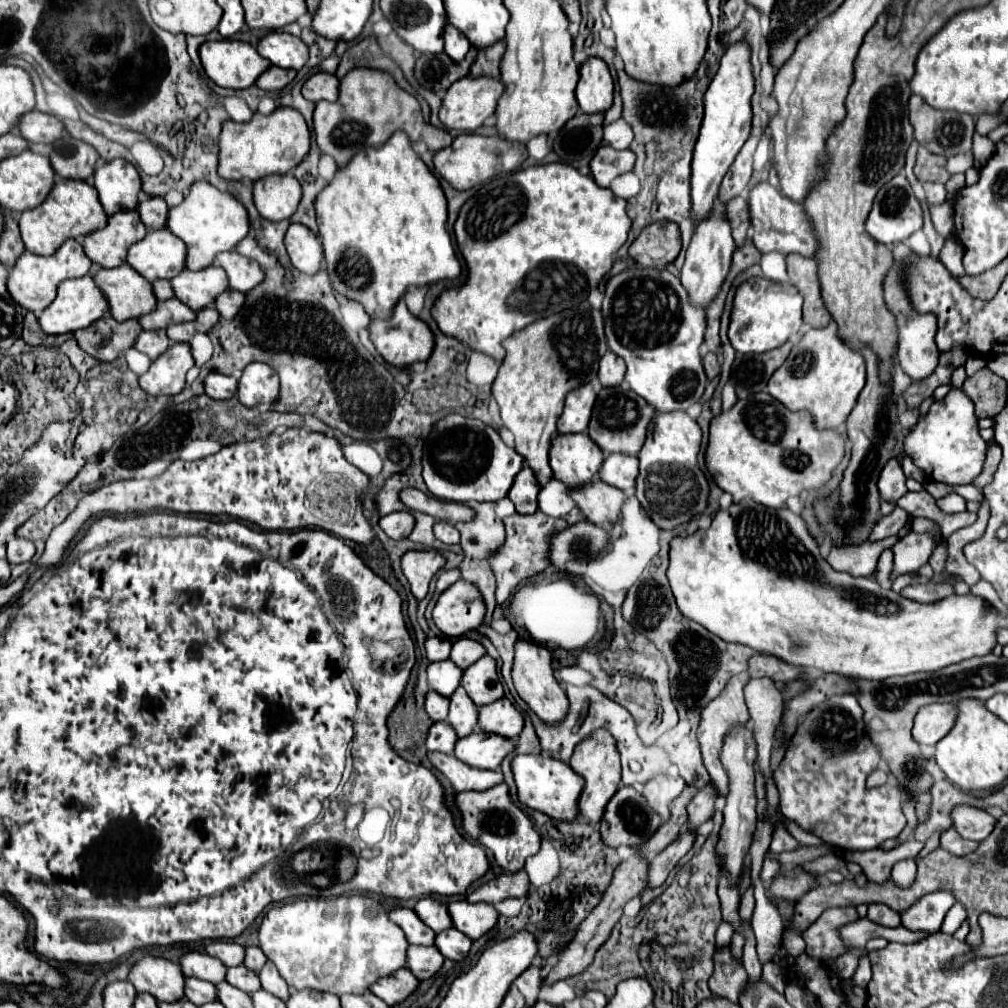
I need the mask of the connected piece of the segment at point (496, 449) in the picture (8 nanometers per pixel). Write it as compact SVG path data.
M448 414L446 418L438 420L432 426L432 432L428 434L422 448L422 476L430 494L442 500L452 500L452 502L462 502L462 504L470 500L496 502L504 498L514 482L514 476L522 470L522 466L524 466L524 458L514 448L506 446L500 434L492 426L474 418L464 418L460 414Z

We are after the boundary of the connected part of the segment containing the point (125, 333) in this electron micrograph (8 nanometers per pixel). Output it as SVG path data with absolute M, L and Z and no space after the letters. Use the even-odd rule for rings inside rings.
M104 314L92 326L76 330L74 338L78 346L100 362L112 362L120 356L122 350L130 348L140 334L138 320L116 322L110 314Z

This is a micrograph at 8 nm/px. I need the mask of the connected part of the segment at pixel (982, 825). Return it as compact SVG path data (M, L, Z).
M968 804L956 806L950 816L952 816L954 830L962 838L976 840L976 842L982 842L994 830L994 824L996 824L996 818L990 816L986 810L980 810Z

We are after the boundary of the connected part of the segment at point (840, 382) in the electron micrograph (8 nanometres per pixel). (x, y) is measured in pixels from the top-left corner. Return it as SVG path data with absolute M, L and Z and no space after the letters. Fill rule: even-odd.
M832 320L828 326L812 328L802 336L802 340L792 348L788 360L772 374L768 392L788 410L808 410L818 428L838 428L852 412L864 382L864 356L840 338L836 322Z

